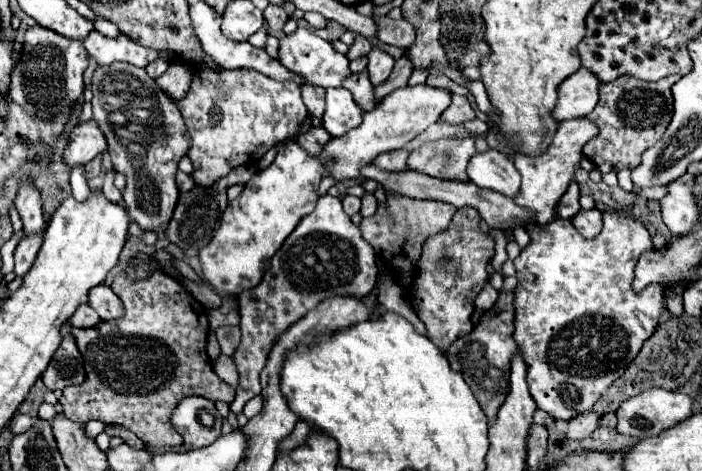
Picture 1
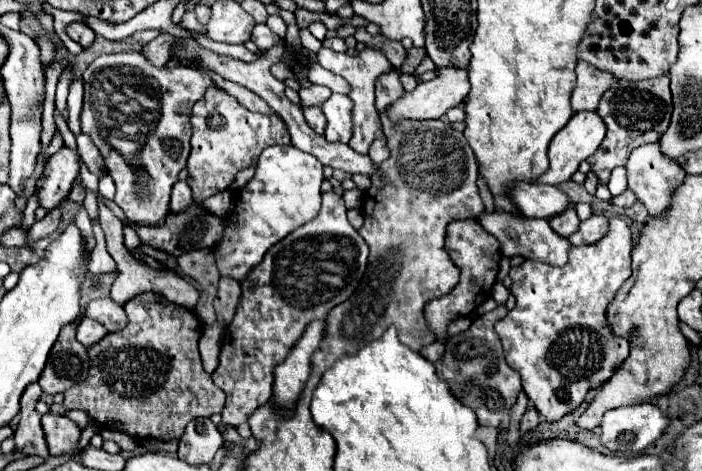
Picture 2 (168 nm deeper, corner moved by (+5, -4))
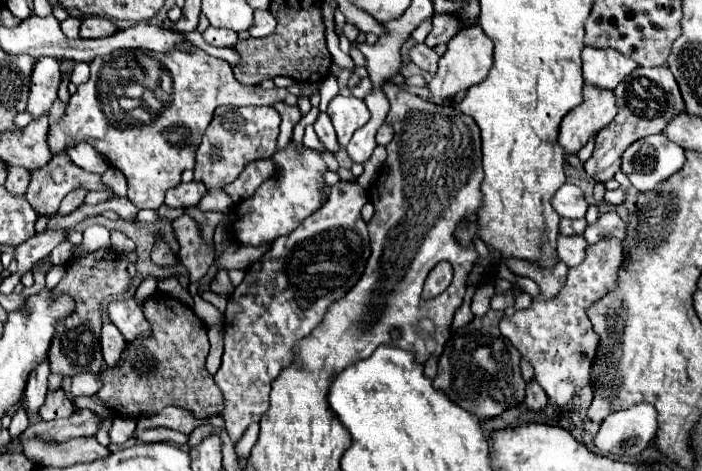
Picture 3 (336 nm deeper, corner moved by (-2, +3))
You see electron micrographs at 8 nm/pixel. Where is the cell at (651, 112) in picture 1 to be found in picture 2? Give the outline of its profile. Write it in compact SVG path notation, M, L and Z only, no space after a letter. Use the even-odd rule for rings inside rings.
M650 78L642 82L628 82L628 80L616 80L608 92L604 92L598 114L604 118L608 132L600 148L594 156L588 158L588 164L592 164L592 172L598 176L600 184L606 184L610 178L610 172L616 166L624 166L628 162L628 156L632 148L648 142L658 142L658 138L666 132L672 116L672 96L670 96L670 78Z

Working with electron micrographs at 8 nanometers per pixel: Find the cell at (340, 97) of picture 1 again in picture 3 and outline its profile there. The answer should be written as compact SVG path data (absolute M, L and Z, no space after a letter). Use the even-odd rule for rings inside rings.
M335 95L329 101L327 113L333 121L341 147L345 147L353 137L353 133L369 121L369 111L365 101L353 95Z

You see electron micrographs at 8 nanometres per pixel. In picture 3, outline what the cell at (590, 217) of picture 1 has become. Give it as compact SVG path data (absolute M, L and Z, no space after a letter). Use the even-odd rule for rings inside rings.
M609 211L609 213L601 213L599 219L585 229L583 237L587 239L589 245L593 245L593 243L597 243L599 239L605 239L605 237L625 239L625 227L627 225L621 221L621 217L615 211Z

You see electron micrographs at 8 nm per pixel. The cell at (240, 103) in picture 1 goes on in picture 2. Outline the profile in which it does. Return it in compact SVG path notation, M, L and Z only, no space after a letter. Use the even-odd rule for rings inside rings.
M210 88L206 96L192 108L192 152L188 156L188 184L192 188L194 200L202 202L216 192L226 190L238 170L256 166L260 152L274 144L290 144L290 134L282 118L274 114L254 114L224 90Z

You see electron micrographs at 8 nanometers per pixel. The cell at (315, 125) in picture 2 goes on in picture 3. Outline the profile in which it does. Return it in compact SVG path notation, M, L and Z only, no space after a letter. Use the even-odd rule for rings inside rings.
M319 113L317 121L315 121L315 133L317 137L323 141L325 149L329 153L337 153L339 151L339 143L337 143L337 135L335 135L335 129L333 129L333 123L329 119L327 113Z

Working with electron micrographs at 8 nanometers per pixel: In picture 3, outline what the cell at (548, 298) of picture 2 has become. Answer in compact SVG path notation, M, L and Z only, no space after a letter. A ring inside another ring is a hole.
M603 239L587 247L587 257L581 265L571 267L567 281L561 291L547 299L543 293L533 297L533 303L527 309L515 311L513 317L503 317L499 329L515 349L527 359L535 369L535 381L547 393L549 403L565 405L573 399L577 389L591 383L591 365L597 355L599 335L593 331L593 325L587 317L587 309L595 305L601 297L617 289L619 269L625 261L623 241Z

